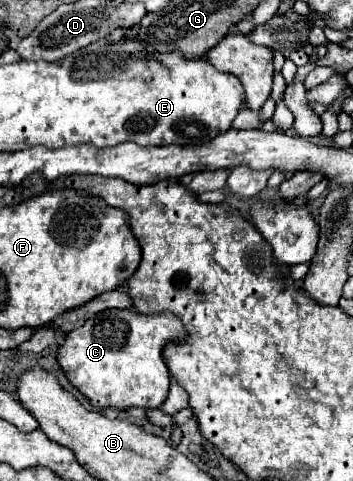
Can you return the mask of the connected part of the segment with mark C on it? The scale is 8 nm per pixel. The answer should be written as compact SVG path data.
M107 309L89 317L83 323L83 327L65 335L65 343L59 347L57 361L69 383L77 387L93 407L97 409L113 407L119 411L131 407L151 409L151 407L161 407L169 391L169 369L163 357L163 349L171 341L185 341L185 339L187 331L183 323L171 313L143 315L143 313L133 313L131 309Z

